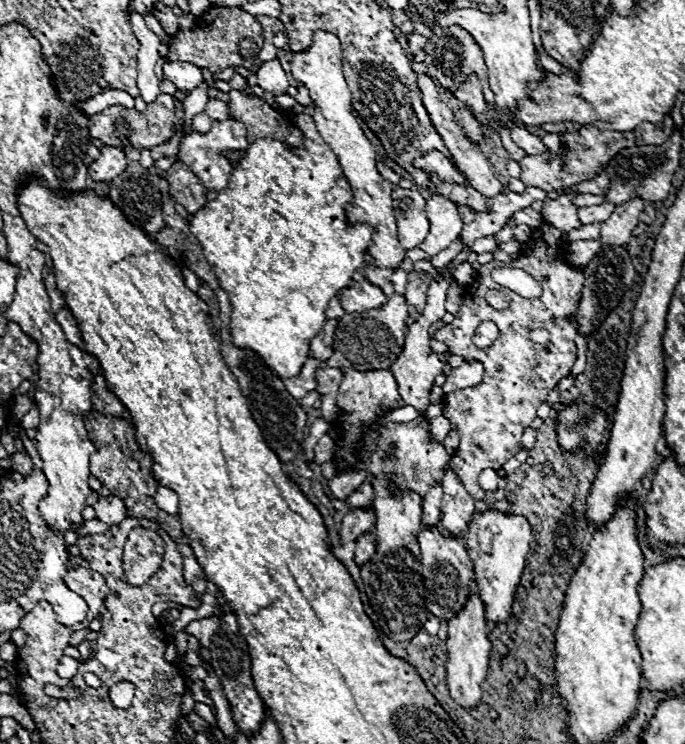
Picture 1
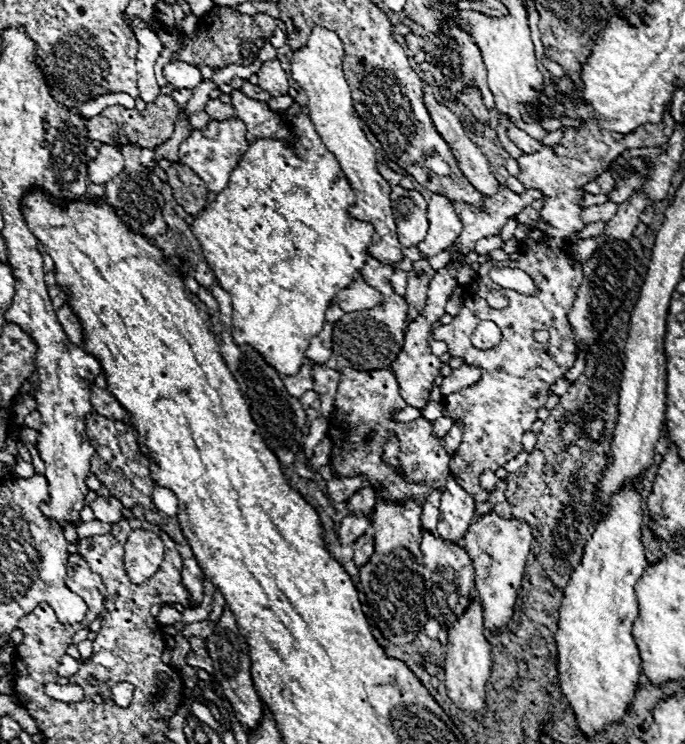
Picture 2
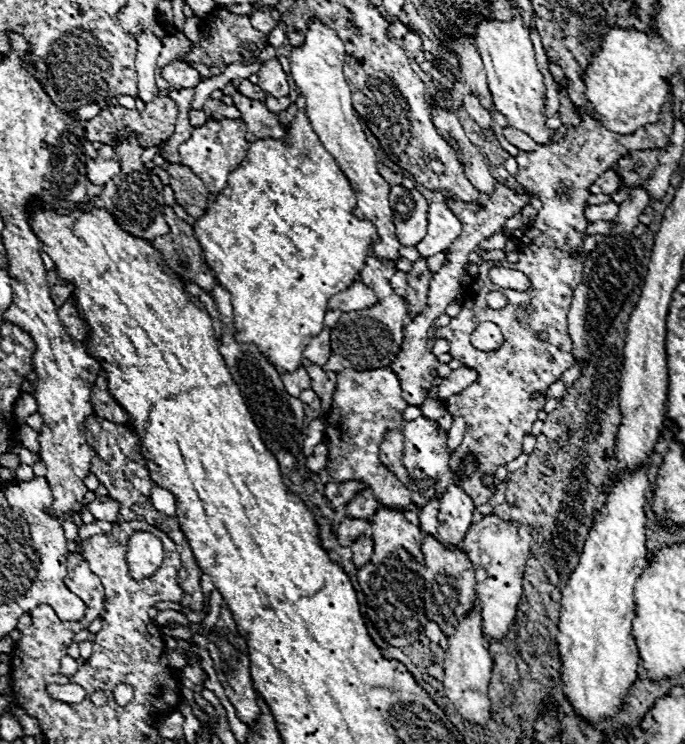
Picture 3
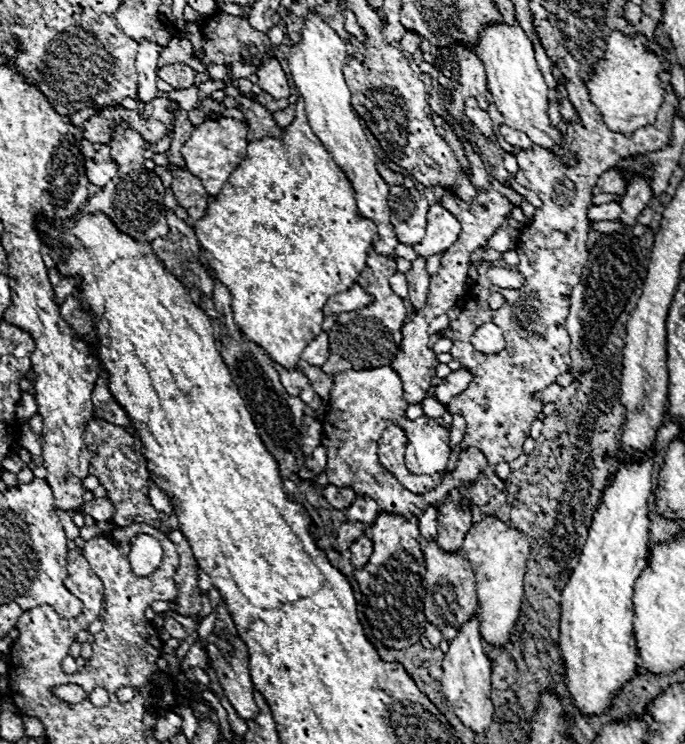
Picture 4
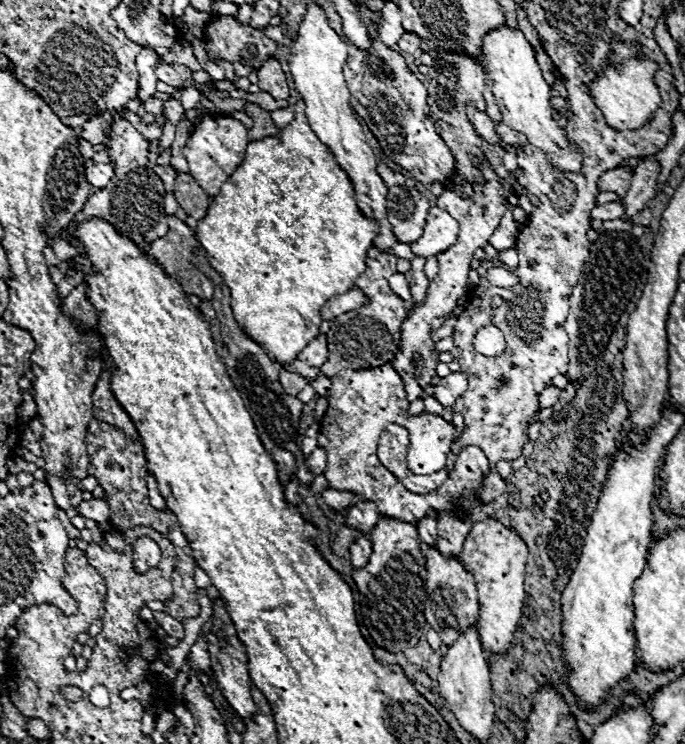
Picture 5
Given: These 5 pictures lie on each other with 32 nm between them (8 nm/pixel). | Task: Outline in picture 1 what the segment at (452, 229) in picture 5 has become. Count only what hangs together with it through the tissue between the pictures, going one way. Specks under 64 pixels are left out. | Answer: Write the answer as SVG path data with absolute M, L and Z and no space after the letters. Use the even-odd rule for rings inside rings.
M432 196L426 200L426 210L430 216L430 234L426 236L420 248L430 256L436 256L440 250L448 248L452 240L462 234L462 218L454 202L446 200L444 196Z

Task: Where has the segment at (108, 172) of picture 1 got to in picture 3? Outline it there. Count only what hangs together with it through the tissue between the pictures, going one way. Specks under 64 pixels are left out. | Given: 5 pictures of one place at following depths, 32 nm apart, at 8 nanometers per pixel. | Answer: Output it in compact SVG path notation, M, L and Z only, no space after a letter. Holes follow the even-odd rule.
M102 144L98 148L98 156L86 162L86 170L92 184L104 186L108 180L112 180L120 172L120 158L112 146Z

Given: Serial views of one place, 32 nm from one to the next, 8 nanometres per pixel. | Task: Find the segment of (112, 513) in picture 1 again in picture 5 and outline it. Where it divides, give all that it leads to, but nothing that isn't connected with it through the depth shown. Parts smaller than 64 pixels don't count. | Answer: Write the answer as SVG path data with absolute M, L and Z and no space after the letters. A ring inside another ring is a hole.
M92 498L90 502L82 502L82 504L78 506L78 512L80 512L84 518L96 520L98 524L110 520L110 506L106 504L104 498Z

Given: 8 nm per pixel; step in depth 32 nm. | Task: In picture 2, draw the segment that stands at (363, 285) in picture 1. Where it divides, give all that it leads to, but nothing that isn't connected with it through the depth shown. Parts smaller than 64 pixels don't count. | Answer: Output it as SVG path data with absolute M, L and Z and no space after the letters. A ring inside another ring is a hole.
M356 278L354 284L338 292L334 300L344 312L356 312L356 310L368 310L382 304L382 294L376 288L370 288L362 278Z

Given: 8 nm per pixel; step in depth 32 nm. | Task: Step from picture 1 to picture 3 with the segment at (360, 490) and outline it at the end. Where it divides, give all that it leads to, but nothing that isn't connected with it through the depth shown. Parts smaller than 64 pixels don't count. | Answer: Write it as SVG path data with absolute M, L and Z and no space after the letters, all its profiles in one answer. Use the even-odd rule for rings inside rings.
M362 490L362 492L360 492L358 496L354 496L354 500L346 506L346 512L348 512L348 516L352 516L352 518L366 518L366 520L370 520L370 516L376 512L376 506L378 506L378 502L374 500L372 492Z

